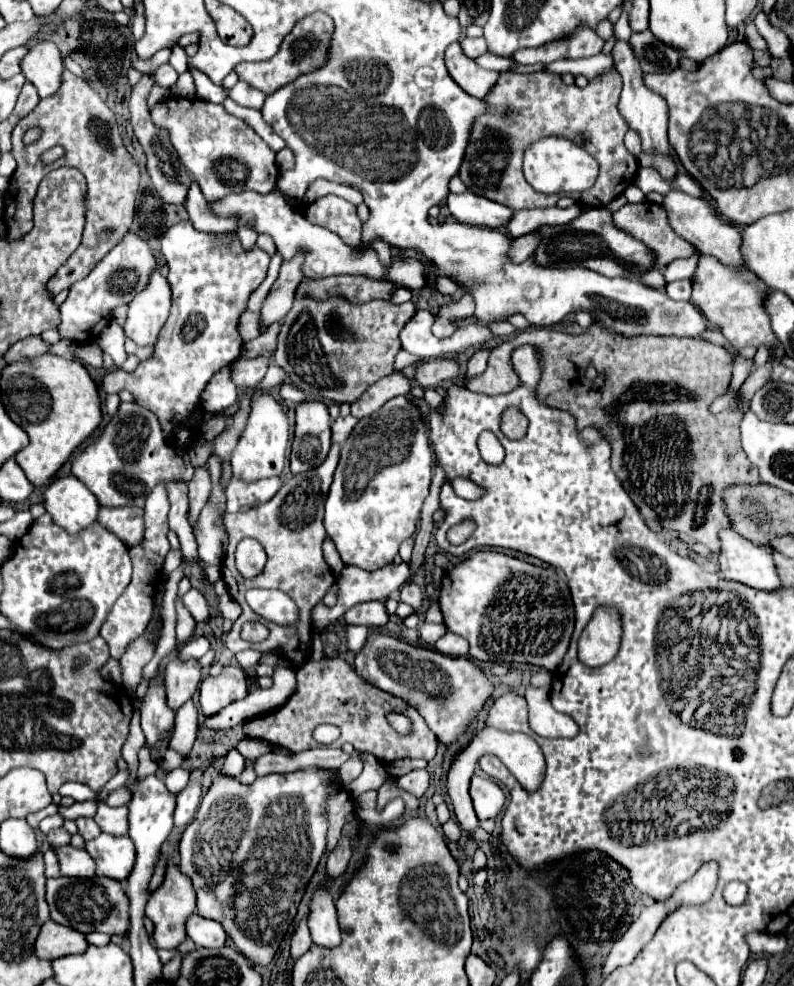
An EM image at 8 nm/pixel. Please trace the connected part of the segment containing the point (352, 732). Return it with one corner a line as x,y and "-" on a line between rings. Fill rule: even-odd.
324,657
320,661
310,661
310,663
306,663
306,667
302,667
302,671
296,671
296,681
298,681
298,685
296,685
296,691
290,697
290,701
286,701
280,709
270,711
268,715
254,717
244,723
246,737
262,739
270,745
286,747
286,749
292,749
294,753
300,753
306,749
316,749
318,743
312,737
314,729
322,723
330,723
342,731
336,745
348,741
354,745
354,749
376,755
378,761
384,765
388,765
396,759
404,759
404,757
426,759
426,761
434,759
438,739
428,729
428,725
420,717
420,713
414,707
410,707
408,703
404,703
402,699
388,695
382,689
364,681
346,659
-
390,711
404,713
406,717
412,719
414,731
408,737
398,735
388,725
386,713
390,713

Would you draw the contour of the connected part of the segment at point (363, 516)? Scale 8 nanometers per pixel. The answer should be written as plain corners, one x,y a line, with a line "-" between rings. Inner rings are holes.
398,395
386,401
374,415
364,417
356,423
350,437
342,443
340,463
330,485
324,513
324,527
344,563
374,571
394,559
400,543
412,537
416,531
424,499
430,493
433,462
434,453
428,443
426,425
418,409
406,397

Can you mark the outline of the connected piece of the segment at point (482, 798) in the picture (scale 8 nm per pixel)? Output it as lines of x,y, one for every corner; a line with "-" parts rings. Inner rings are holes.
478,775
472,777
470,797
474,801
474,811
480,821
494,819
502,811
506,801
504,791
492,779
482,779

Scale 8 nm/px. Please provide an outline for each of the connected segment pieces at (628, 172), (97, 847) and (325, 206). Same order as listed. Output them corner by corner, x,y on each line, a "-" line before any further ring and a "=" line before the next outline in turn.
614,69
594,79
594,83
588,83
584,89
564,85
558,75
544,71
526,75
500,73
496,85
484,97
488,111
472,123
470,141
458,169
458,177
472,193
502,203
514,211
554,207
558,197
542,195
528,185
522,173
522,159
528,143
544,137
564,137
574,143
582,143
582,147
600,165
596,183
588,191
572,193
572,199
584,207
608,205
612,199
622,195
630,183
634,183
638,171
638,161
624,147
628,127
618,115
620,89
622,79
=
100,833
96,839
86,843
86,851
96,861
96,875
124,881
134,865
134,843
130,837
114,837
=
326,195
302,207
302,215
314,225
326,227
336,233
346,245
358,245
362,221
356,215
356,205
342,197

